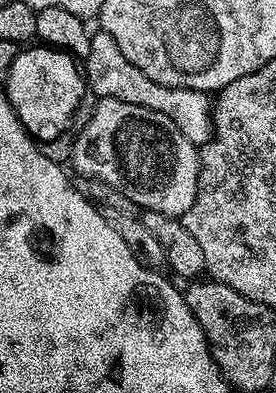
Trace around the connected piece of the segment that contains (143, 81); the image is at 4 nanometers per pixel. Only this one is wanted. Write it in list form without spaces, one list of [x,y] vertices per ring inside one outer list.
[[[91,33],[89,55],[85,58],[85,85],[90,92],[91,89],[95,92],[96,98],[121,99],[121,103],[137,103],[137,107],[149,107],[149,111],[161,111],[161,115],[169,115],[169,119],[181,127],[181,135],[185,135],[185,139],[189,139],[189,143],[196,147],[206,145],[213,136],[213,101],[206,92],[153,83],[153,79],[149,79],[141,67],[133,67],[133,63],[121,55],[121,47],[117,47],[113,35],[108,33]]]

